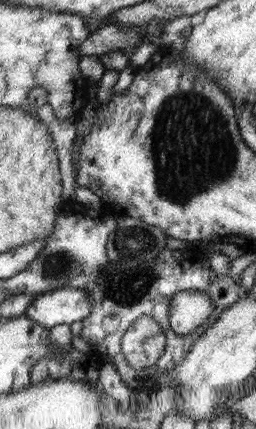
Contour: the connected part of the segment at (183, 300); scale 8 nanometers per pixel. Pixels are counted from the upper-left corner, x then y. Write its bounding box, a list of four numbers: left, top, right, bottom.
[169,291,214,336]

